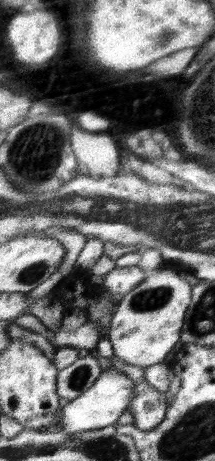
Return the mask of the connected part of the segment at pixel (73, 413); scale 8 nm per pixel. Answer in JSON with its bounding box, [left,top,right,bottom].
[60,368,135,434]

